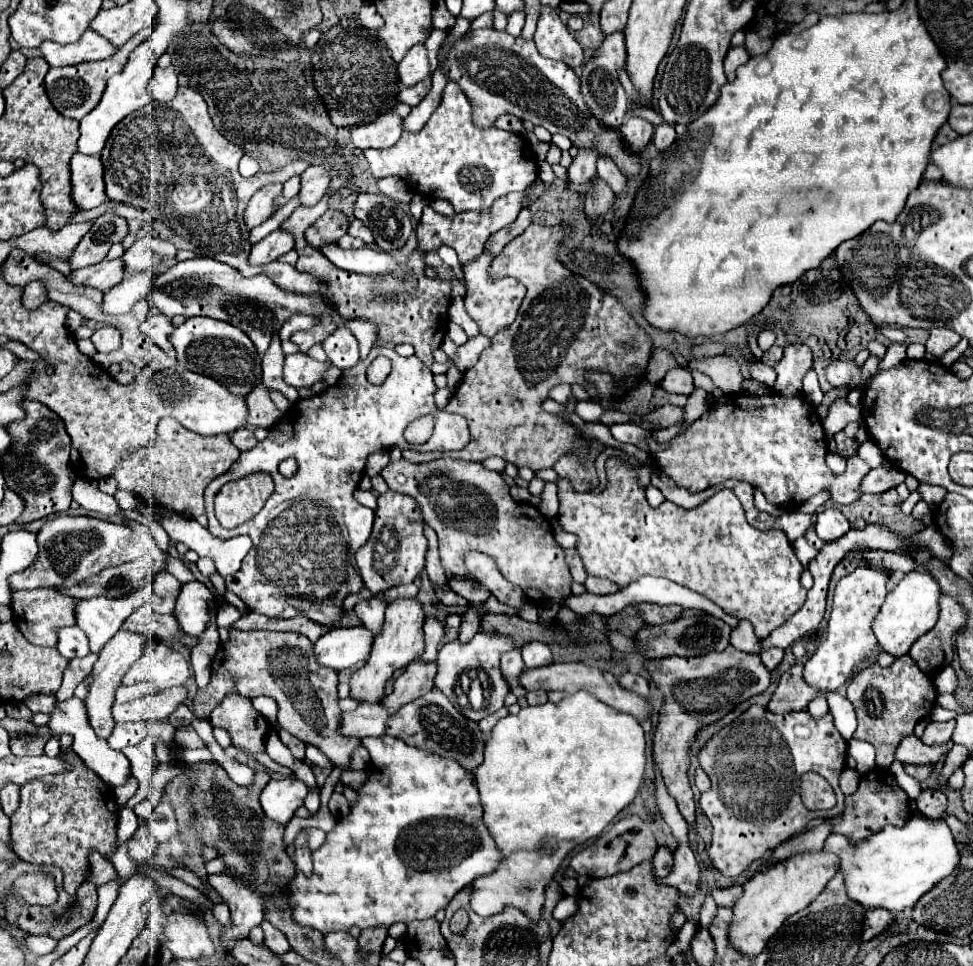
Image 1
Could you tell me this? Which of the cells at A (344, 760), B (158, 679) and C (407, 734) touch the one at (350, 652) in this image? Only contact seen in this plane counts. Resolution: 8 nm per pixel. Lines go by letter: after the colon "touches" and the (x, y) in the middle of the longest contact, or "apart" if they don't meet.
A: touches (319, 663)
B: apart
C: apart

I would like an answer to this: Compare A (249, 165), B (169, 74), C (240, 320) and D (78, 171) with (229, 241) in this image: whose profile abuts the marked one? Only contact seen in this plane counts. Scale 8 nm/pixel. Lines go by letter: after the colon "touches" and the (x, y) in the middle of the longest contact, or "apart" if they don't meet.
A: touches (240, 173)
B: touches (166, 101)
C: touches (260, 273)
D: touches (103, 176)

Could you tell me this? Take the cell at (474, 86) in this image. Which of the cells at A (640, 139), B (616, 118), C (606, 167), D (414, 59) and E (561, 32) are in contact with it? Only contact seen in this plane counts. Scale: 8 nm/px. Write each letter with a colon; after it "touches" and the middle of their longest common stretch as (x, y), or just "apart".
A: touches (626, 142)
B: touches (589, 109)
C: touches (615, 164)
D: apart
E: touches (553, 58)

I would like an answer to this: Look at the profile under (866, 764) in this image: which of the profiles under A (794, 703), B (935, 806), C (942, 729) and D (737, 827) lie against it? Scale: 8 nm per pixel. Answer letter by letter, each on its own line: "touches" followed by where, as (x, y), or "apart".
A: apart
B: apart
C: apart
D: touches (847, 748)

